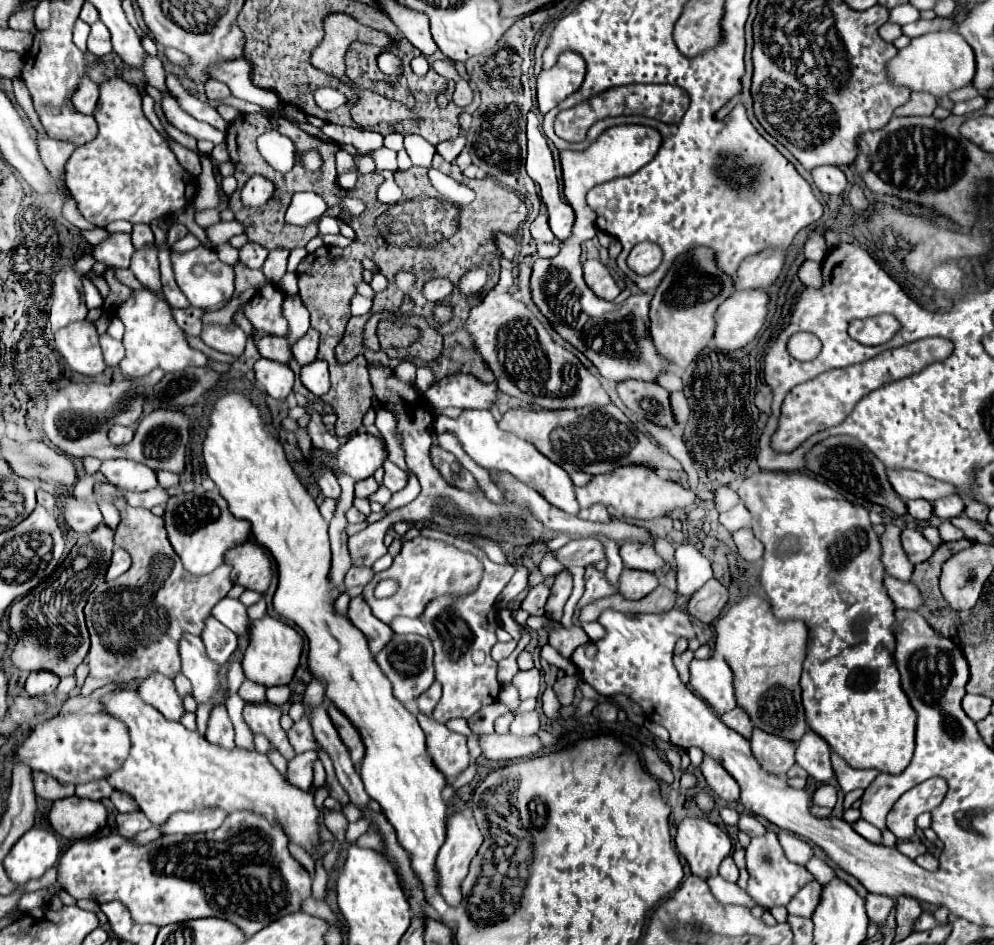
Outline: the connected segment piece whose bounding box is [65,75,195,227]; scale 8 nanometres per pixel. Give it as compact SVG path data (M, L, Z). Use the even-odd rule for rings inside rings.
M117 75L103 81L99 89L101 95L93 111L93 117L99 123L99 135L93 141L77 147L65 165L67 187L71 189L81 215L97 227L107 227L117 219L125 219L131 223L151 223L153 219L167 217L183 209L195 193L195 179L187 175L167 141L143 115L139 91Z

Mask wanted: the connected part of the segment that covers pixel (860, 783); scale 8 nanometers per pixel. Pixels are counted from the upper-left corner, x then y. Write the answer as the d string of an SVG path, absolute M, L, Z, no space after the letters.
M831 753L831 765L833 765L835 777L837 777L837 781L839 781L839 785L841 785L841 789L845 793L849 793L849 791L853 791L857 787L865 789L879 775L879 771L875 771L875 769L853 769L851 765L847 765L835 753Z

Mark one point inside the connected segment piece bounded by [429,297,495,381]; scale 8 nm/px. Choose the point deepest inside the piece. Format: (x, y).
(458, 356)

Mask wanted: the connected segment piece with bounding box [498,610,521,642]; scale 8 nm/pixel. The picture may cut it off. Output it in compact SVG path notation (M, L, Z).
M501 610L498 612L498 620L502 628L512 636L514 641L518 642L521 638L520 627L510 614L509 610Z

